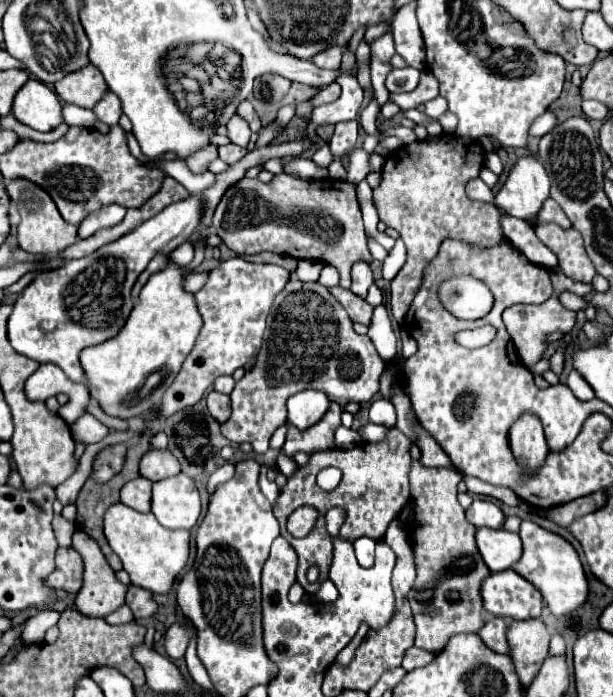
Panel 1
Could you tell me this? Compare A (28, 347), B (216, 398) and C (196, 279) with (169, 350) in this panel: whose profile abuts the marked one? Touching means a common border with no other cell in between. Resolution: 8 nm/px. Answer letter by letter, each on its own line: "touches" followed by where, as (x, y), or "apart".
A: touches (101, 342)
B: apart
C: touches (184, 287)

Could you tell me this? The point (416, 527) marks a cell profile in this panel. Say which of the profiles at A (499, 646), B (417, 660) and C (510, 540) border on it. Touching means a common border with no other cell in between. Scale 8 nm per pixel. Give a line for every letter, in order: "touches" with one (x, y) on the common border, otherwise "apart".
A: touches (483, 623)
B: touches (423, 648)
C: touches (479, 552)

